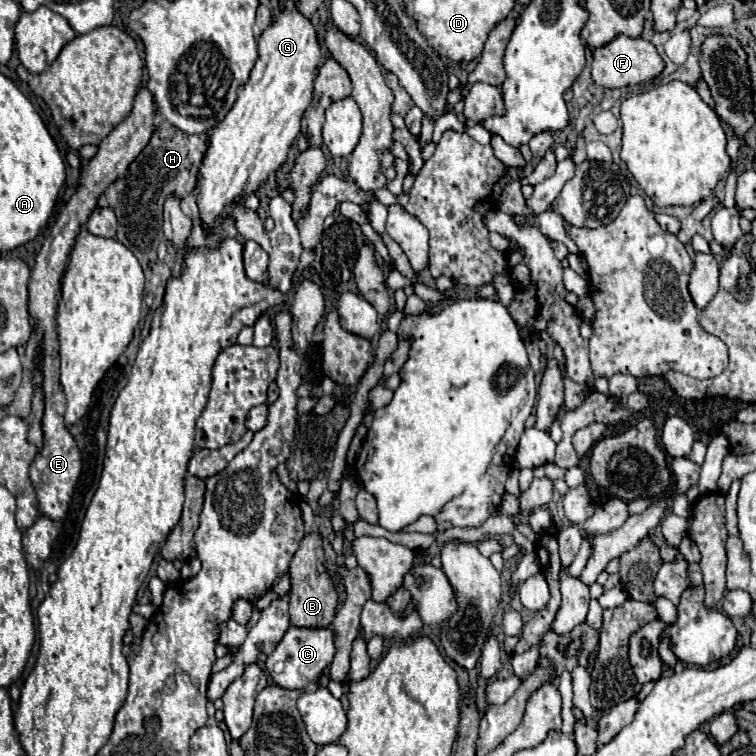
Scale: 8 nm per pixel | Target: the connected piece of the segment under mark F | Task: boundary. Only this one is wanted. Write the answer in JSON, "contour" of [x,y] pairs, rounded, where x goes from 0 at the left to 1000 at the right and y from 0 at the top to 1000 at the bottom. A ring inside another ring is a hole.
{"contour":[[[825,45],[815,48],[810,56],[788,63],[783,69],[786,79],[783,79],[783,103],[791,114],[796,116],[825,116],[825,114],[836,114],[836,111],[847,111],[854,106],[862,106],[865,101],[870,101],[878,90],[876,77],[870,74],[868,63],[849,53],[849,50],[831,50]]]}

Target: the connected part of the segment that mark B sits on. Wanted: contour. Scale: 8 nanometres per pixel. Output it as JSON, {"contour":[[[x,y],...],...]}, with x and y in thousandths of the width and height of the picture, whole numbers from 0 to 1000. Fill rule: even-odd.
{"contour":[[[405,706],[384,743],[384,825],[394,831],[437,831],[444,812],[444,778],[429,751],[429,728],[423,706]]]}

